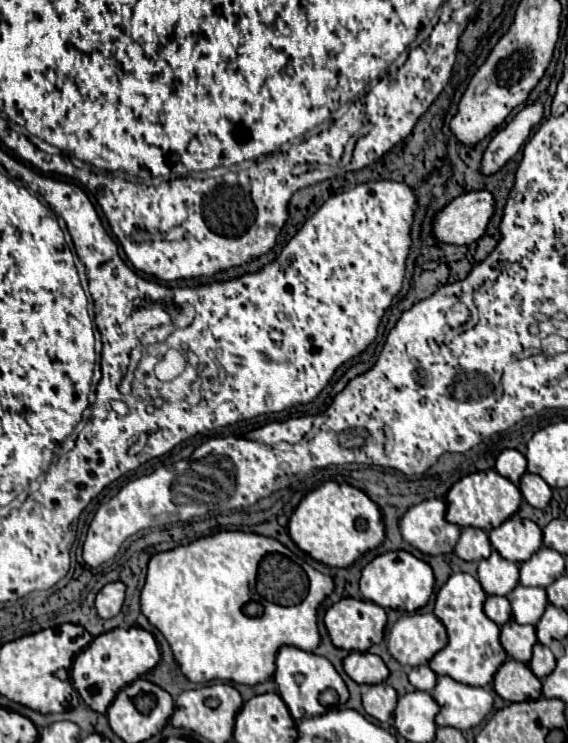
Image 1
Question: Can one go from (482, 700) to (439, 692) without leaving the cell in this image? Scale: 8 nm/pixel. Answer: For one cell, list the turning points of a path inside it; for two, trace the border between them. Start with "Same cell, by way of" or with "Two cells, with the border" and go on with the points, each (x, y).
Same cell, by way of (454, 688)

